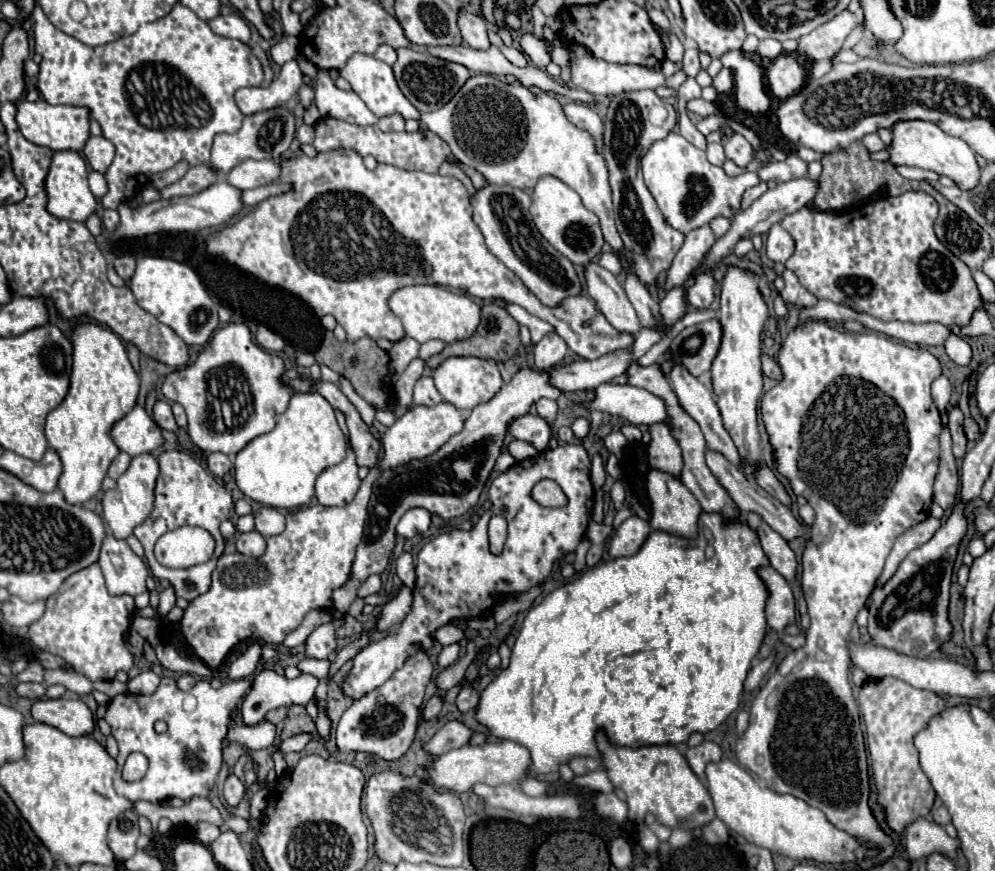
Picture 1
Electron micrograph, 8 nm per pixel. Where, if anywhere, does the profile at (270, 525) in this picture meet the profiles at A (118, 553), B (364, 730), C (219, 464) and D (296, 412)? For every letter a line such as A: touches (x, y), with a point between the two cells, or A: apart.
A: apart
B: apart
C: apart
D: touches (274, 507)

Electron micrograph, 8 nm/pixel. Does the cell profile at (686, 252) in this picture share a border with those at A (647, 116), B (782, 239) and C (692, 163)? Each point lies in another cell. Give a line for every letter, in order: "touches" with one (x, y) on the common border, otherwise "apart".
A: touches (675, 255)
B: apart
C: touches (697, 227)

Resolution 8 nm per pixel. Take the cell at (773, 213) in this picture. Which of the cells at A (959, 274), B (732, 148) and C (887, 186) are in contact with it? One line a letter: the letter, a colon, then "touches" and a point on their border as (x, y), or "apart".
A: touches (795, 211)
B: apart
C: touches (816, 192)

